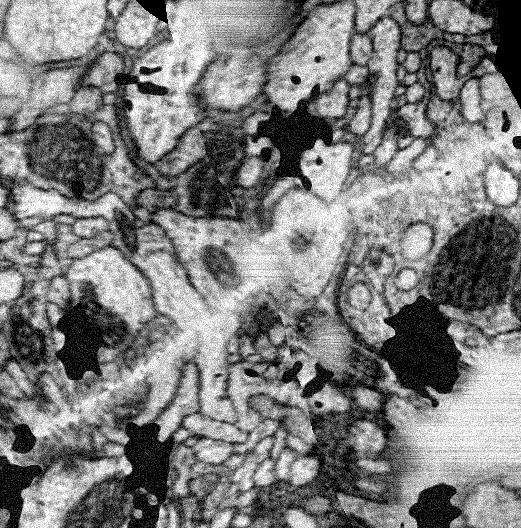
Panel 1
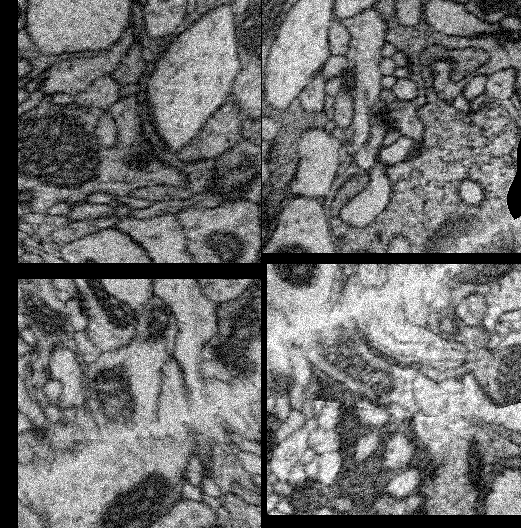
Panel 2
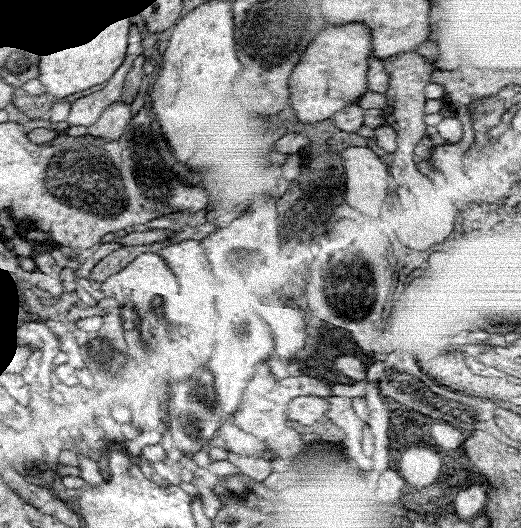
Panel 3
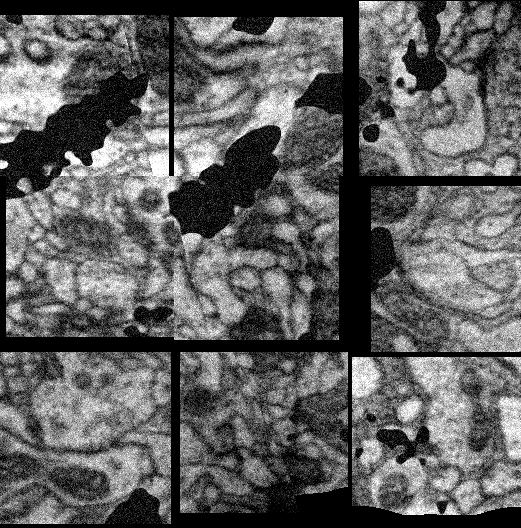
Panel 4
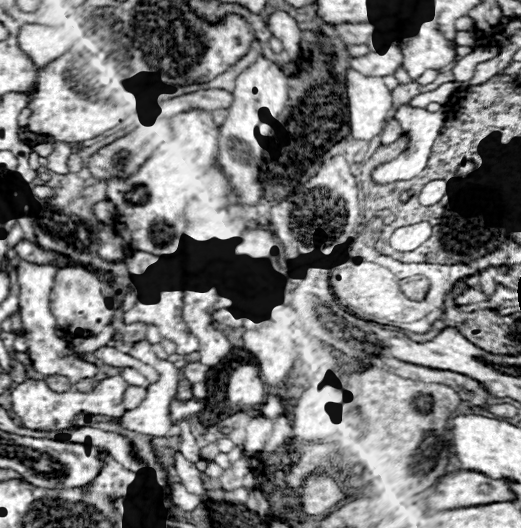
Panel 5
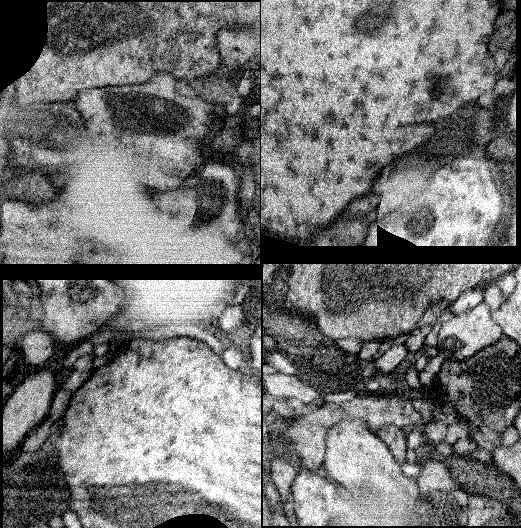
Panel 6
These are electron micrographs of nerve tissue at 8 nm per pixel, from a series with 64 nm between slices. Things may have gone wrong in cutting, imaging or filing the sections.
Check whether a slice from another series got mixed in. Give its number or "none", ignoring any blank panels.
6

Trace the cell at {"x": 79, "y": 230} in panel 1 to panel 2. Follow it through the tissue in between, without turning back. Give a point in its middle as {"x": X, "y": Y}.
{"x": 92, "y": 211}

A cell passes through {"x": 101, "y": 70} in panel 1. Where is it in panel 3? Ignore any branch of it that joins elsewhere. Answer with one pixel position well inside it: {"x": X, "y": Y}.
{"x": 131, "y": 89}

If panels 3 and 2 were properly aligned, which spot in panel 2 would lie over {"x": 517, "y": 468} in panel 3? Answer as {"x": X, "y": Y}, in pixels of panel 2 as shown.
{"x": 458, "y": 440}

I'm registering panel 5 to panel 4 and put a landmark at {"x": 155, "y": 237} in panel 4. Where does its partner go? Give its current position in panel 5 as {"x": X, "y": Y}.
{"x": 136, "y": 241}

